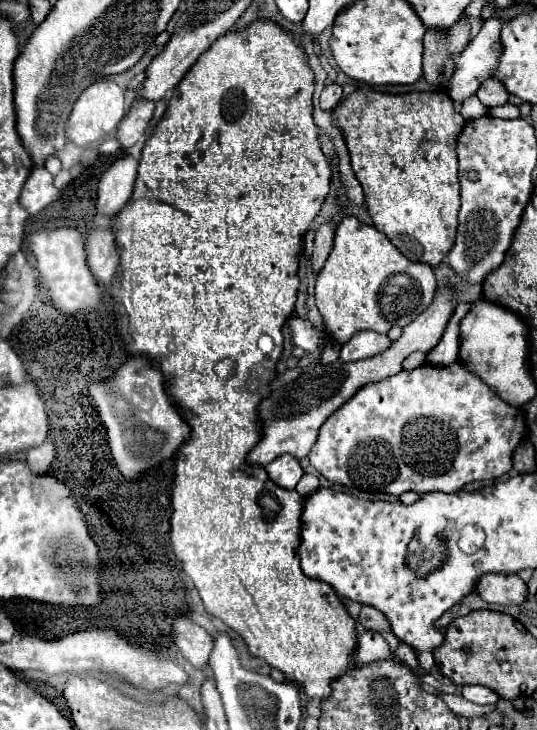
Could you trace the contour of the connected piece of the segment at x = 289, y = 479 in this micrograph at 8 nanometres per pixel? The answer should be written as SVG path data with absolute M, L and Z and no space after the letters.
M284 454L284 456L276 458L274 462L270 462L266 466L266 472L268 472L268 476L274 484L278 484L280 488L286 488L286 490L294 490L298 480L304 474L298 460L294 456L288 456L288 454Z

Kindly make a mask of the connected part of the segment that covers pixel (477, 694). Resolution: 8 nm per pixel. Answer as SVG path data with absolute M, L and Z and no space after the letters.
M462 686L462 696L474 704L494 704L498 696L486 686Z

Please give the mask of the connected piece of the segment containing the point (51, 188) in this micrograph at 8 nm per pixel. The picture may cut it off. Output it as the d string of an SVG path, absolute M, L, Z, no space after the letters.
M34 168L20 192L20 204L30 216L36 216L48 204L58 200L60 190L54 186L54 178L46 168Z

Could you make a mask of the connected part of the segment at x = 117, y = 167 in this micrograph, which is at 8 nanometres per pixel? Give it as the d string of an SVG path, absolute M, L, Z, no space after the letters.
M132 156L118 158L98 182L98 200L96 210L108 218L120 214L124 204L132 196L134 178L138 172L138 162Z

